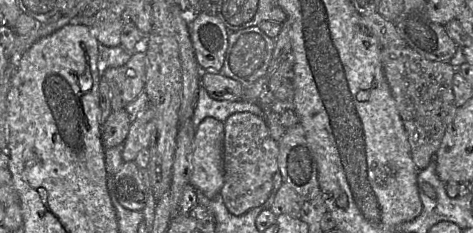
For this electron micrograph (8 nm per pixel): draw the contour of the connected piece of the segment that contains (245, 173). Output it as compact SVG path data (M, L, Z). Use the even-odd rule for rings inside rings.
M250 112L231 115L224 127L224 184L220 195L228 211L241 216L268 200L273 188L273 177L279 171L279 142L271 137L264 118Z

